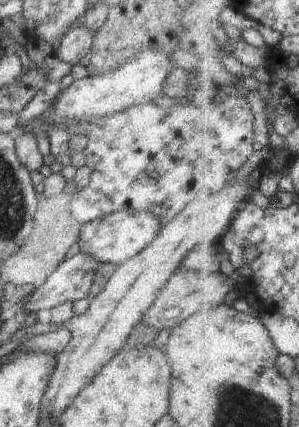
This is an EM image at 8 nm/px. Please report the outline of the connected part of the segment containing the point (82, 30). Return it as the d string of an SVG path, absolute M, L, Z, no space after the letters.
M84 26L71 30L62 38L58 48L54 50L52 58L62 60L71 67L86 63L95 34L96 32L89 31Z

